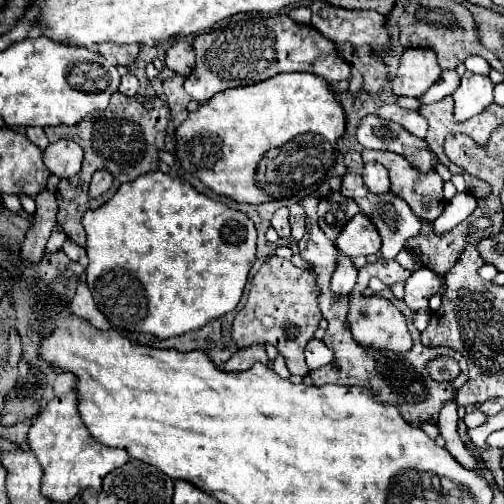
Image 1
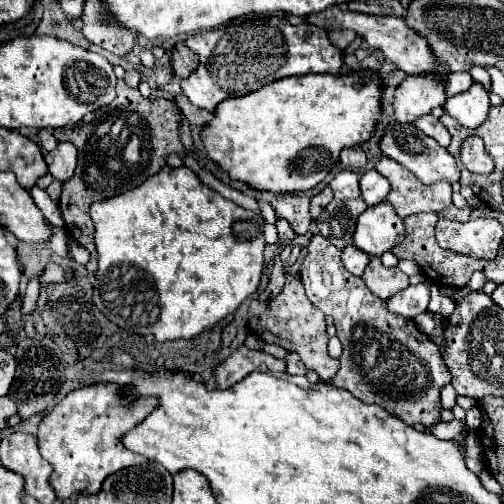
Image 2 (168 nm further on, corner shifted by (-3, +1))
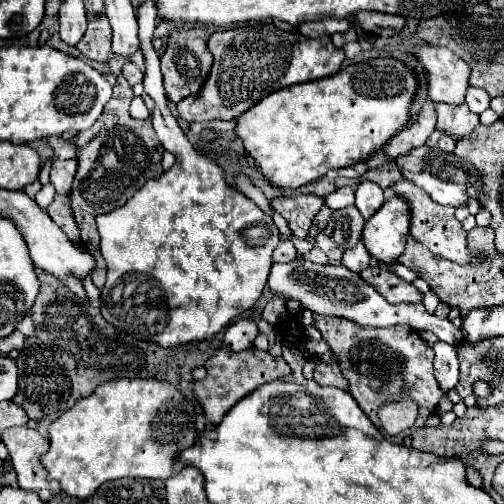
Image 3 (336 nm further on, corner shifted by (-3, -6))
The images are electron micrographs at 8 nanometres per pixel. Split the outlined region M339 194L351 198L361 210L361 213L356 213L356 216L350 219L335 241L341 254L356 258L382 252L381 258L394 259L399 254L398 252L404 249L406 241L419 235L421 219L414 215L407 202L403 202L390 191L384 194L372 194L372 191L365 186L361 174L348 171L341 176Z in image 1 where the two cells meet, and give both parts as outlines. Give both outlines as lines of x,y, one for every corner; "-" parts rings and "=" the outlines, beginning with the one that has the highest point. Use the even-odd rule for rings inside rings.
348,171
341,176
339,194
351,198
357,206
360,206
361,213
366,214
373,221
373,225
376,226
381,236
381,258
386,260
396,258
398,252
404,249
406,241
419,235
421,219
414,215
407,202
403,202
398,196
391,194
390,191
384,194
372,194
372,191
365,186
361,174
=
356,213
335,241
341,254
349,258
378,254
381,249
381,236
371,218

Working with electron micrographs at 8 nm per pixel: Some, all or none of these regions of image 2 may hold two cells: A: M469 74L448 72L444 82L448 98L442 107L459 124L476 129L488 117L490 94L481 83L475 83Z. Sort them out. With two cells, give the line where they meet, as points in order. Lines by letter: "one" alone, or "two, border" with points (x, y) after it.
A: two, border (473, 81), (468, 88), (448, 98)

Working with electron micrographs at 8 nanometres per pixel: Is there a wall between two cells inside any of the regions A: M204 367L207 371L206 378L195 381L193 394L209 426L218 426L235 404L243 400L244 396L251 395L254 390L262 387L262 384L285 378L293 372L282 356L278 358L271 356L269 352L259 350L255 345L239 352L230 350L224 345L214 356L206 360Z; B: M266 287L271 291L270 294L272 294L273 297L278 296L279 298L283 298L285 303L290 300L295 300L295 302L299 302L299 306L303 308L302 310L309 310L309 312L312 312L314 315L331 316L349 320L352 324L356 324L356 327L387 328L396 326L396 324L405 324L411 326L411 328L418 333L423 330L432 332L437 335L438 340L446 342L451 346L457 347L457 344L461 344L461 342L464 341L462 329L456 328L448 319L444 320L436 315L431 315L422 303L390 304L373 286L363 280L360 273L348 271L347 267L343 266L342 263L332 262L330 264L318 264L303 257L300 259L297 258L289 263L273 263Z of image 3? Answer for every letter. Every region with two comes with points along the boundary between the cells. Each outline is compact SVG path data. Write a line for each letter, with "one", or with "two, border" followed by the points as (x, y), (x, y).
A: one
B: one

